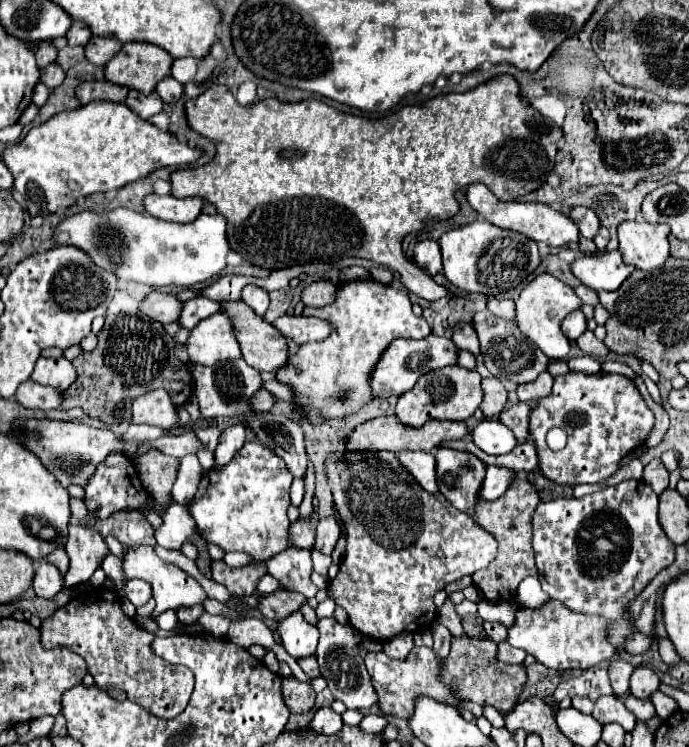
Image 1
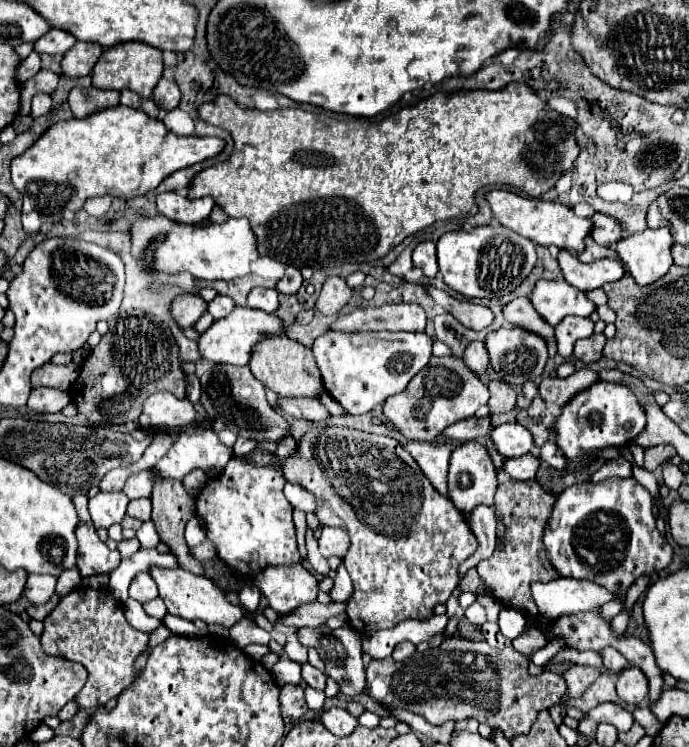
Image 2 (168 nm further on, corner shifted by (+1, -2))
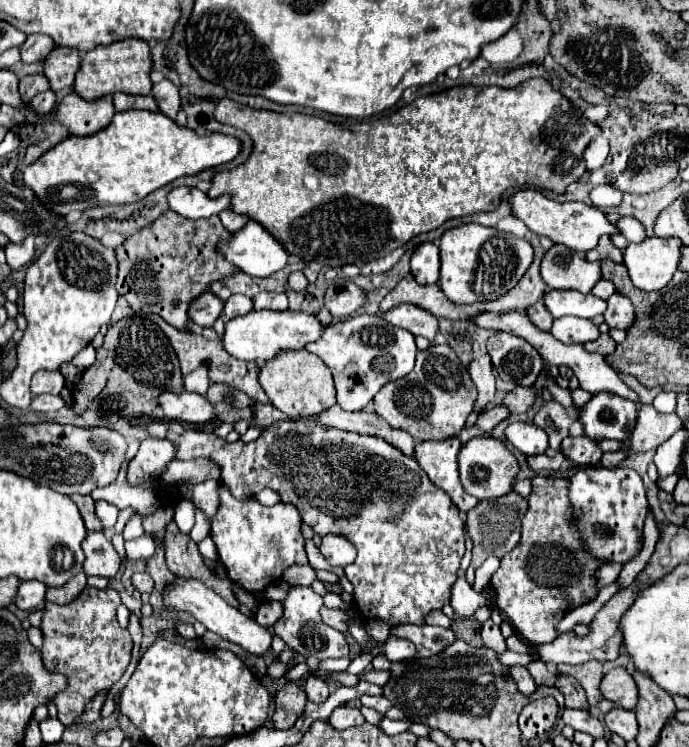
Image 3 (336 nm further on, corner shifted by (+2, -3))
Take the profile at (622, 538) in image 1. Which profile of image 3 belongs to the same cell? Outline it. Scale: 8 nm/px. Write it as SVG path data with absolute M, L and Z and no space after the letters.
M623 466L579 468L571 478L569 498L573 506L573 526L597 558L605 562L627 562L639 554L649 504L641 476L635 470Z

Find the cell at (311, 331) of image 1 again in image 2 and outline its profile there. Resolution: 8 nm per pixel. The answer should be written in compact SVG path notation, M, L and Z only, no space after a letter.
M388 303L382 307L354 309L352 313L340 313L334 323L328 325L328 331L340 333L362 333L362 331L424 331L426 315L424 309L416 303Z

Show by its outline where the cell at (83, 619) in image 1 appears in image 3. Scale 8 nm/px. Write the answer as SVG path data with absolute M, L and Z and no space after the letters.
M87 586L73 602L61 606L61 604L53 604L47 602L43 608L43 624L41 624L41 632L43 632L43 648L41 648L41 658L43 664L47 666L47 670L51 672L59 672L67 676L67 690L59 692L55 696L55 706L57 706L57 718L65 724L71 726L85 710L87 702L97 696L99 692L107 692L127 670L129 662L131 662L131 650L133 650L133 640L131 634L127 630L123 630L115 618L115 610L121 604L119 592L113 588L91 588Z

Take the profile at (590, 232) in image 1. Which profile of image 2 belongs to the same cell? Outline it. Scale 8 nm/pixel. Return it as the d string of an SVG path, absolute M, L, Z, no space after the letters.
M596 213L590 219L594 223L590 237L598 245L606 245L610 241L620 241L624 237L624 229L622 229L622 225L616 219L612 219L608 215L602 215L602 213Z

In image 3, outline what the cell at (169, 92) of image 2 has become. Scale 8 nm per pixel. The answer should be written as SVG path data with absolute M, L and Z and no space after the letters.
M163 80L163 82L153 86L151 94L157 100L159 110L165 116L169 116L171 120L175 120L175 116L179 112L179 90L177 90L177 86L173 82L169 82L169 80Z

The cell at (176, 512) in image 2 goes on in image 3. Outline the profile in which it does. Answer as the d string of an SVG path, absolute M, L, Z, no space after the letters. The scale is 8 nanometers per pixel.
M177 524L167 526L167 534L163 540L165 546L165 558L167 568L181 578L199 578L207 588L215 590L223 600L227 600L231 606L239 608L239 600L233 596L231 582L219 580L211 574L211 570L203 564L203 556L197 550L197 544L183 534Z

